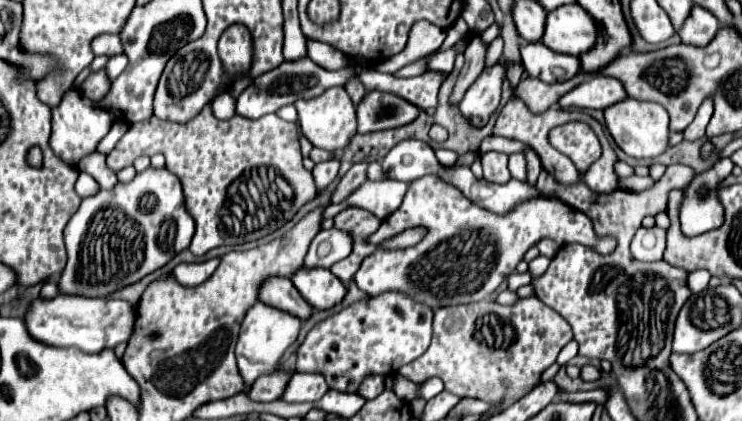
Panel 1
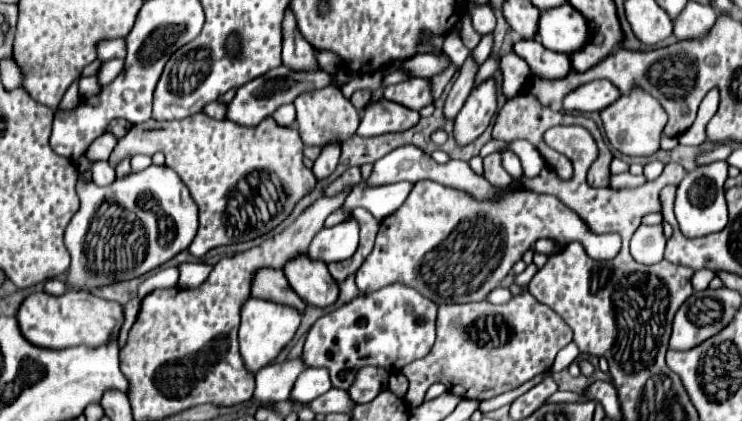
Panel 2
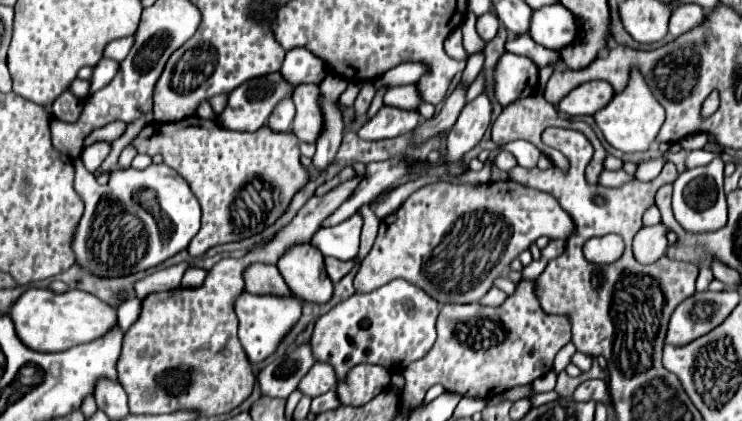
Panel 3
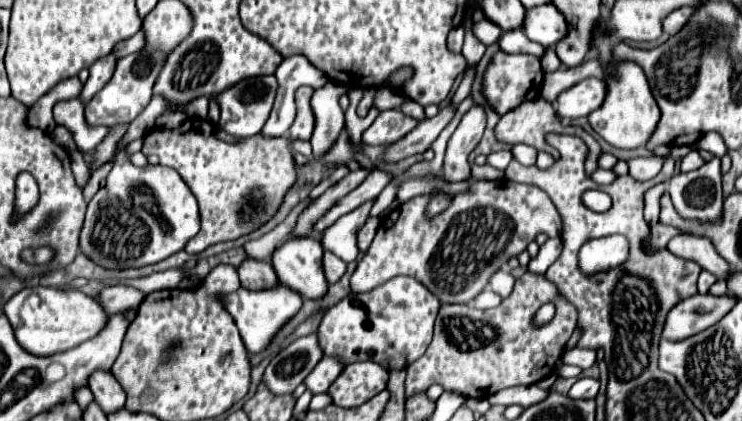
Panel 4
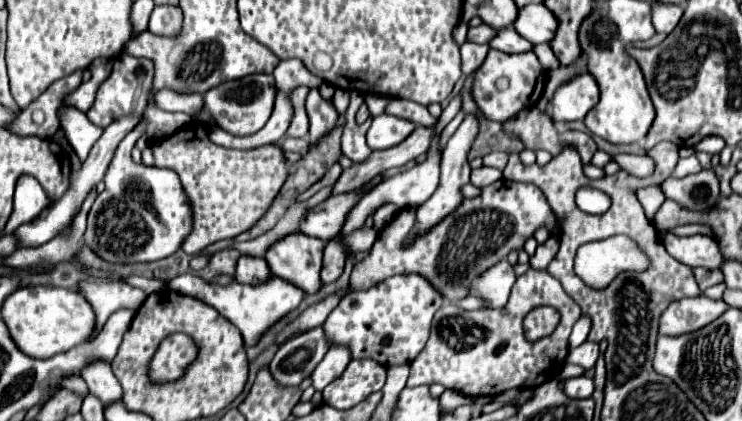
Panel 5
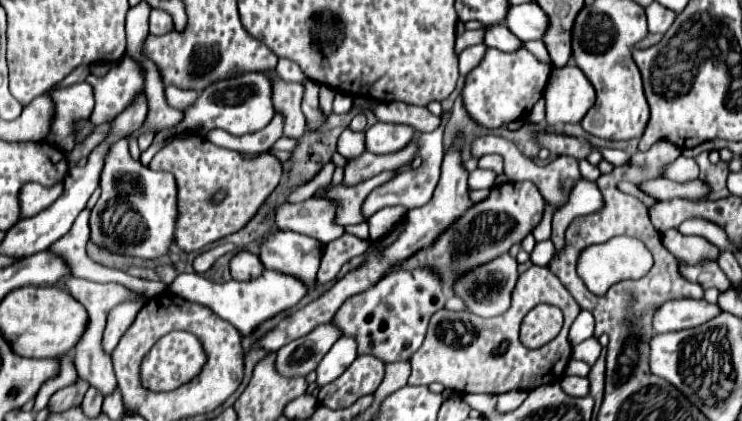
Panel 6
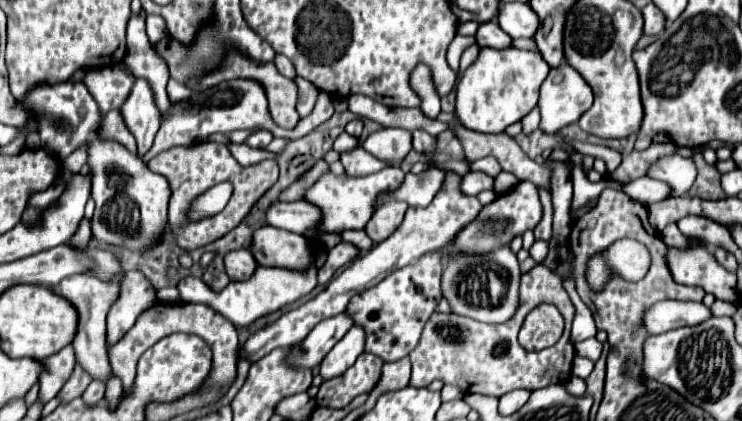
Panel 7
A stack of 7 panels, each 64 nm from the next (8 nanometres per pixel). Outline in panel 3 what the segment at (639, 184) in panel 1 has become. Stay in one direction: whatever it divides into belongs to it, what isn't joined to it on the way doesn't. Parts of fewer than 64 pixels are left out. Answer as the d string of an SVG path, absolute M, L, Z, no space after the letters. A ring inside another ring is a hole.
M604 170L602 176L600 176L600 180L598 180L598 184L600 184L600 186L620 186L620 184L624 184L624 180L628 182L628 180L632 180L632 178L634 178L634 176L626 174L624 170L618 170L618 172L608 172L608 170Z

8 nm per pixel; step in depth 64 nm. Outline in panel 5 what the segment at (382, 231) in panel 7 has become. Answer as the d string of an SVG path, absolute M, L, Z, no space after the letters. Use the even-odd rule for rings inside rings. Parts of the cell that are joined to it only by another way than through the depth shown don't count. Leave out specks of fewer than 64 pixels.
M386 204L386 206L378 208L374 212L374 228L376 228L376 232L380 232L398 212L400 212L400 208L396 208L394 204Z

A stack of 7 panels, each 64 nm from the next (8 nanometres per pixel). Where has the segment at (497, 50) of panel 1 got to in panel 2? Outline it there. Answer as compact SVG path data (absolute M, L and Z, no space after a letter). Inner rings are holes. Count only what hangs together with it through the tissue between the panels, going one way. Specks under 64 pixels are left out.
M490 56L480 68L478 68L478 72L476 72L476 78L474 78L474 88L476 86L480 86L480 82L482 80L486 80L486 78L490 78L492 74L494 74L494 70L498 68L498 64L496 64L496 60L494 60L494 56Z

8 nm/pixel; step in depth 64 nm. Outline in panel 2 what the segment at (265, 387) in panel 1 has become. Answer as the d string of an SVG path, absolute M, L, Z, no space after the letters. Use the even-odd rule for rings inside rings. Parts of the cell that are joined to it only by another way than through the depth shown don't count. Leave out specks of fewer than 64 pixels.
M284 360L264 366L256 374L256 400L258 402L280 402L288 400L292 392L292 384L306 370L304 360Z

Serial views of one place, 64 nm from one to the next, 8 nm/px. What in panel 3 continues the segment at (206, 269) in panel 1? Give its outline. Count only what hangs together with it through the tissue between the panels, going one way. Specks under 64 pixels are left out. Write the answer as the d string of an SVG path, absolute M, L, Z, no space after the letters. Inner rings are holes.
M192 266L186 270L186 274L182 278L182 286L184 288L198 288L204 282L204 278L206 278L206 270Z

